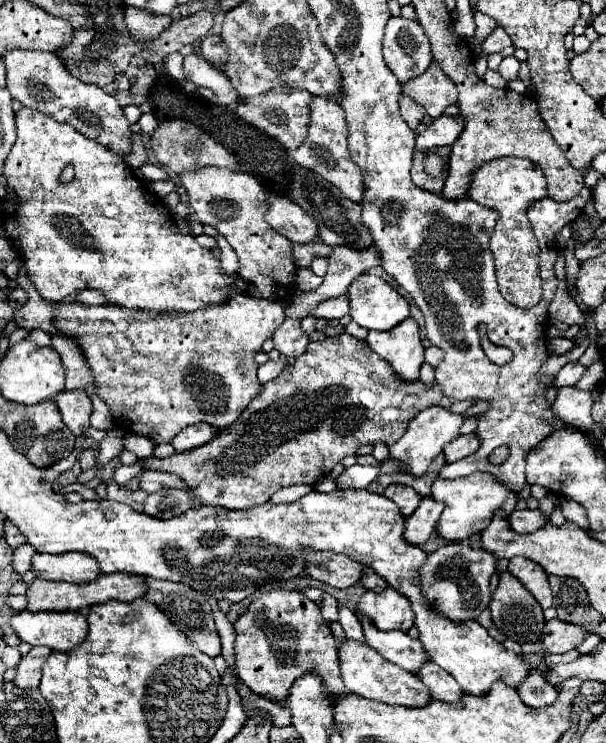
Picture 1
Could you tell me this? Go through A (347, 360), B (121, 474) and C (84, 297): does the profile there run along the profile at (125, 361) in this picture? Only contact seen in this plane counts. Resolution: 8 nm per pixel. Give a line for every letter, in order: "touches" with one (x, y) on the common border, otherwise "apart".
A: touches (243, 410)
B: apart
C: touches (87, 305)

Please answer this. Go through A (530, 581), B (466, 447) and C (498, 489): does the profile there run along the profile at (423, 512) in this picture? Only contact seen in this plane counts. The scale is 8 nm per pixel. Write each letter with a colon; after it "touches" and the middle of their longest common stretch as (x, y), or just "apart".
A: apart
B: apart
C: touches (440, 513)

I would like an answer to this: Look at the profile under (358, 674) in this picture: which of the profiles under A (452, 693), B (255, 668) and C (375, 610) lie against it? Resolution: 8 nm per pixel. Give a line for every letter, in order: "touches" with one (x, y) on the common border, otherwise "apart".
A: touches (425, 685)
B: touches (340, 669)
C: apart

